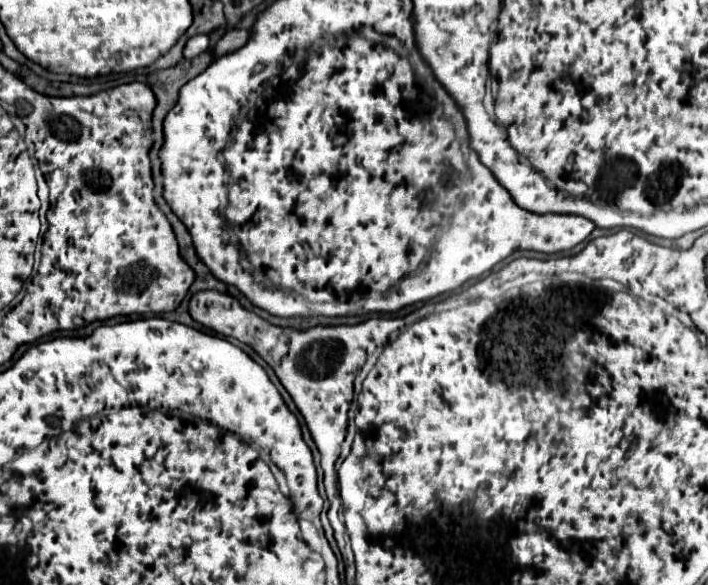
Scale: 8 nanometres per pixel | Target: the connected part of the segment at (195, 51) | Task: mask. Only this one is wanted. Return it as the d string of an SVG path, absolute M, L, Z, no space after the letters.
M200 34L200 36L194 36L190 38L190 42L186 42L184 46L184 58L194 58L202 52L206 52L210 48L210 38L206 34Z

